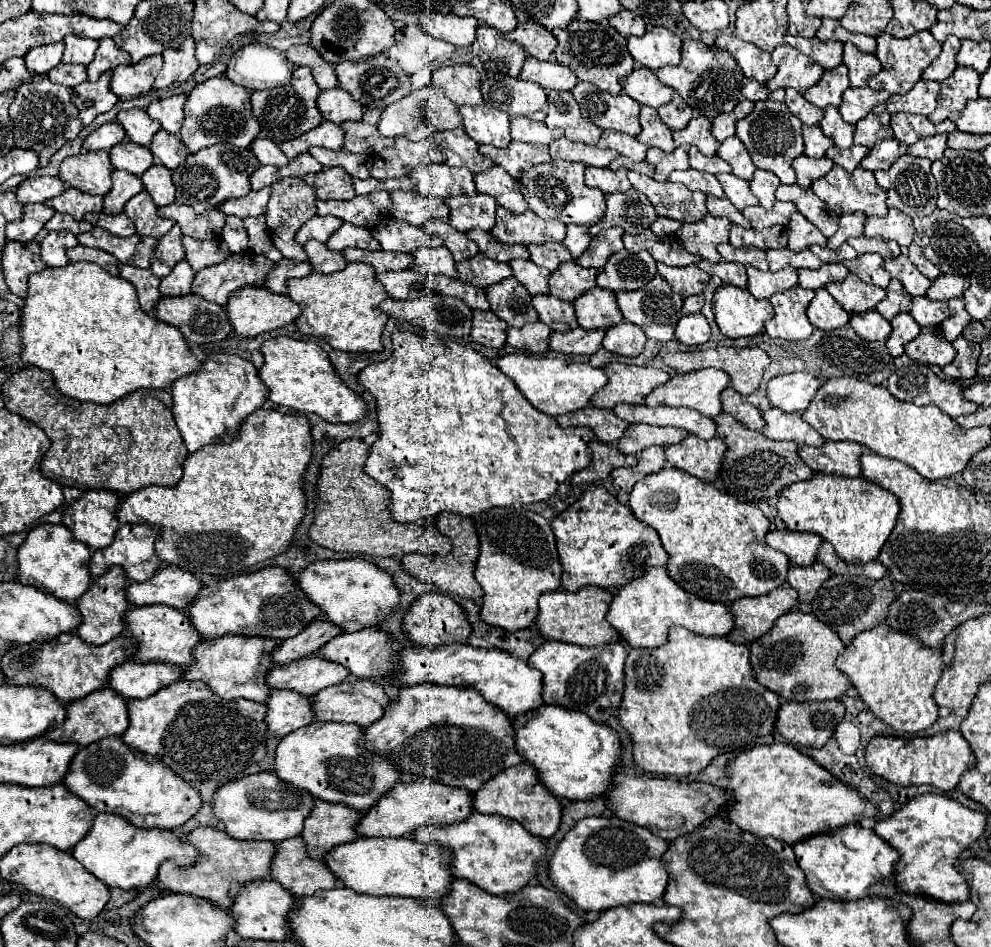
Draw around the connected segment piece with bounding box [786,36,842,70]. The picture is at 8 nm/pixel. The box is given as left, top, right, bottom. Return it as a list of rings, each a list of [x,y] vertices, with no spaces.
[[[786,36],[786,42],[792,44],[796,50],[806,54],[808,58],[816,60],[824,70],[832,70],[842,64],[842,44],[840,42],[822,42],[818,38],[800,38],[800,36]]]

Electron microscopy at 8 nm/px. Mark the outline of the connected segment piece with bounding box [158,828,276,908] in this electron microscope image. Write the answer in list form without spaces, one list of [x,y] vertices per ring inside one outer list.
[[[196,828],[196,832],[190,832],[184,840],[190,844],[196,844],[196,848],[204,854],[204,860],[192,868],[176,868],[176,864],[168,864],[168,868],[160,868],[160,880],[158,884],[172,892],[192,894],[206,898],[210,902],[216,902],[220,908],[230,908],[234,902],[228,898],[230,884],[240,882],[248,884],[254,880],[264,880],[270,872],[272,858],[276,854],[276,844],[272,842],[242,842],[232,836],[228,836],[224,830],[216,828]]]

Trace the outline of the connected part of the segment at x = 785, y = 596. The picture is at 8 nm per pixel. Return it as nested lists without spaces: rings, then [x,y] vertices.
[[[780,586],[758,598],[740,598],[732,602],[730,610],[736,620],[736,628],[728,638],[736,644],[750,644],[766,634],[774,622],[786,614],[798,602],[798,592],[790,586]]]

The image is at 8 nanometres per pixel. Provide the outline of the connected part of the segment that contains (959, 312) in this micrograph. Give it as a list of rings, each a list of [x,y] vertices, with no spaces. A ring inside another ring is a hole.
[[[952,298],[948,302],[950,306],[950,316],[942,322],[942,330],[944,330],[944,336],[948,342],[954,342],[962,330],[972,322],[972,318],[968,316],[966,308],[964,308],[964,300],[962,298]]]

